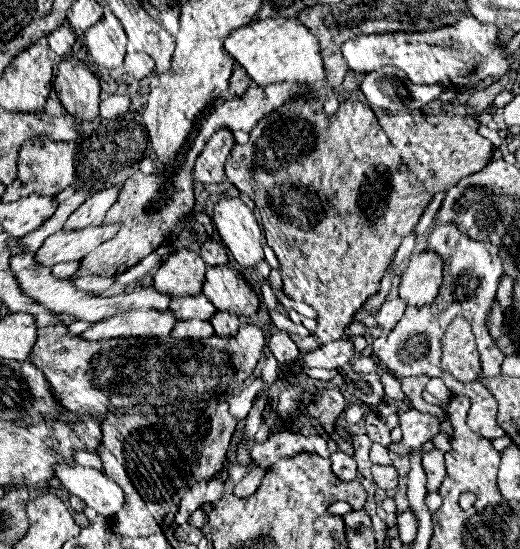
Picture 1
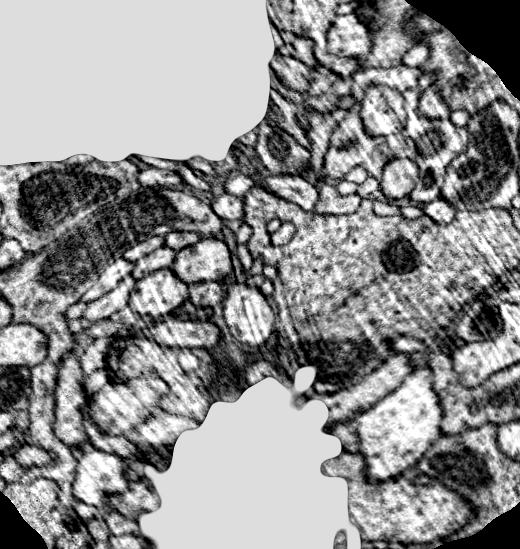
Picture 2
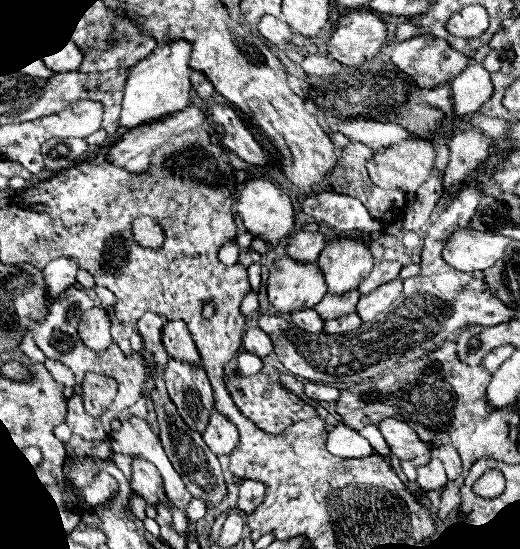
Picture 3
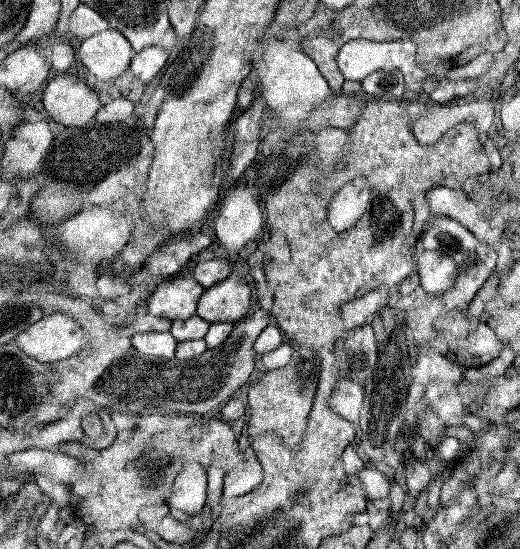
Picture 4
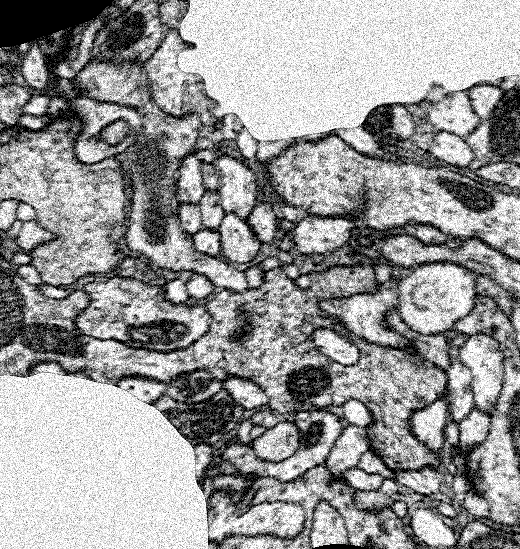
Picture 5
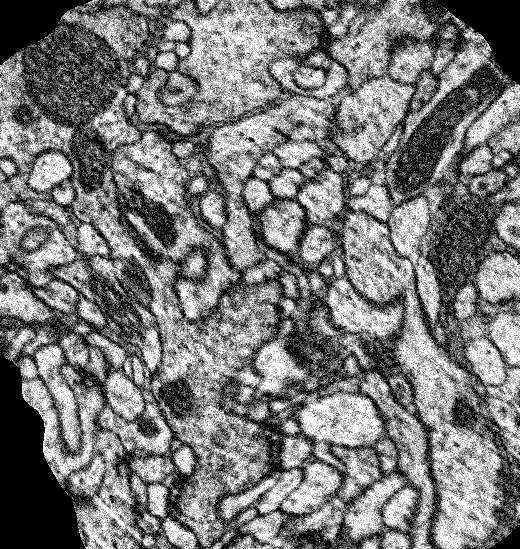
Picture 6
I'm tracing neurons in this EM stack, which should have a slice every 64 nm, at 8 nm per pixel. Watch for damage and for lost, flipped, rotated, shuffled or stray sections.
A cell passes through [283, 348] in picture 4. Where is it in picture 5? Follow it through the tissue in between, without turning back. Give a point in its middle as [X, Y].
[175, 292]

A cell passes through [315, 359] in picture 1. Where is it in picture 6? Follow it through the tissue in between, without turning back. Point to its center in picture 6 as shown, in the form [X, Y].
[150, 351]

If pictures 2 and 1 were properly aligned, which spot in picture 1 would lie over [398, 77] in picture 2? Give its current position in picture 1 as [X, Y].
[486, 364]

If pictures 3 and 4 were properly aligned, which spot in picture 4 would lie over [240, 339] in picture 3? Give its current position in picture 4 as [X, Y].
[286, 334]

